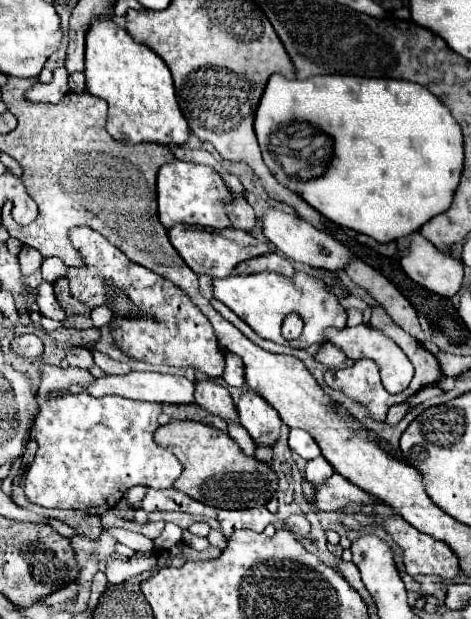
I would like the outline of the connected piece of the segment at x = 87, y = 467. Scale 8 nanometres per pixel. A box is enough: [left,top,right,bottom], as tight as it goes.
[24,365,182,515]

